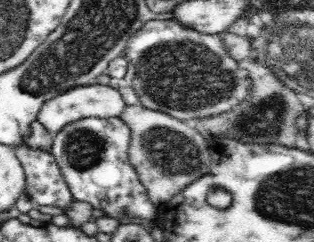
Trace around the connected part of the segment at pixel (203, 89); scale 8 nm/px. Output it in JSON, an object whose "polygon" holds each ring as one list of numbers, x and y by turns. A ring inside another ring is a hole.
{"polygon":[[172,19,147,21,126,44,124,57,127,59,127,72,123,77,124,81,130,81,130,87,138,96,140,106,169,114,184,122,226,113,232,106,246,101,250,78,248,72,239,68,238,63,226,53,221,38,218,34,198,33]]}

